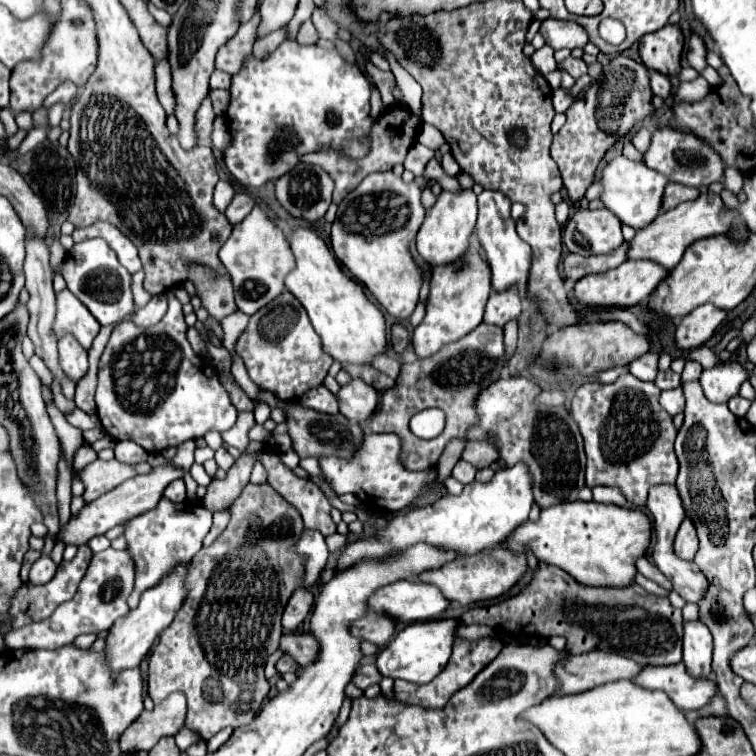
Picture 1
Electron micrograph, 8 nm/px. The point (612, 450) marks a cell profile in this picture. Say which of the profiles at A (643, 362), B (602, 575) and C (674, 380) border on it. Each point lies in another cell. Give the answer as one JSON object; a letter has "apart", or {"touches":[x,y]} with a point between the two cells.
{"A":{"touches":[639,378]},"B":{"touches":[638,507]},"C":{"touches":[657,386]}}

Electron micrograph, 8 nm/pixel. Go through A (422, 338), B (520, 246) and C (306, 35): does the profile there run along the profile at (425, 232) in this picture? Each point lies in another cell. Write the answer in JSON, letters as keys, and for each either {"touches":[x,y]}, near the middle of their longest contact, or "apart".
{"A":{"touches":[452,261]},"B":{"touches":[476,217]},"C":"apart"}

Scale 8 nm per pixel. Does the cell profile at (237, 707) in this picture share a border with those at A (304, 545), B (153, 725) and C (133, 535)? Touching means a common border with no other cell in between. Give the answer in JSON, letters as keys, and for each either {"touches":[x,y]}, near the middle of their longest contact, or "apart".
{"A":{"touches":[300,556]},"B":{"touches":[185,701]},"C":{"touches":[194,555]}}

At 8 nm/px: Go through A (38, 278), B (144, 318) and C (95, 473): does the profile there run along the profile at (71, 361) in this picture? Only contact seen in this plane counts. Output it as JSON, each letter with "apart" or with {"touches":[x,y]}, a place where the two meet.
{"A":{"touches":[60,365]},"B":"apart","C":"apart"}

